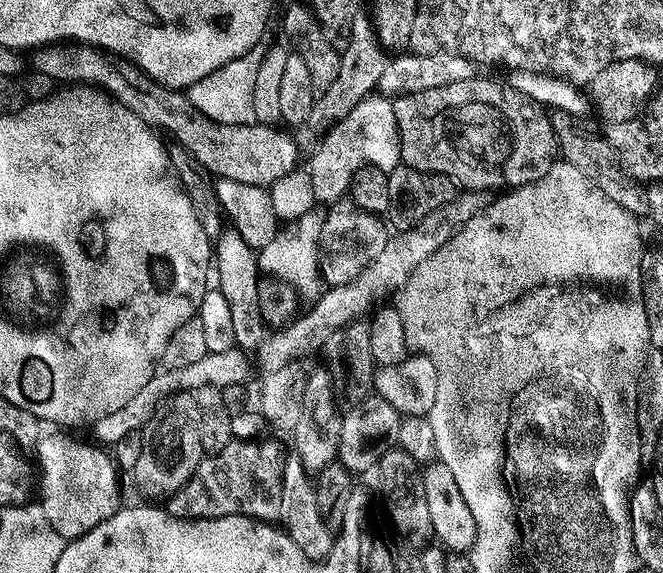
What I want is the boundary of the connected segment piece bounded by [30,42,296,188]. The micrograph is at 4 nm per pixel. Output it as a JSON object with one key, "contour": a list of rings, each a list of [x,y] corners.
{"contour":[[[48,42],[37,47],[30,56],[33,69],[42,74],[50,74],[54,82],[85,82],[99,86],[112,93],[126,105],[133,116],[142,118],[153,129],[164,128],[173,136],[179,147],[185,148],[202,163],[213,177],[230,182],[246,182],[246,186],[268,188],[280,183],[284,176],[293,175],[292,166],[296,162],[296,144],[276,126],[265,124],[223,124],[206,118],[194,102],[183,91],[175,88],[148,86],[143,92],[135,88],[101,49],[79,42]]]}

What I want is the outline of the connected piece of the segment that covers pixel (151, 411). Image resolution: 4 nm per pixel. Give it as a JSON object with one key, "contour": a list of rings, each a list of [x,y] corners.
{"contour":[[[233,346],[221,353],[208,352],[206,358],[202,358],[202,362],[194,362],[190,366],[178,366],[153,372],[150,382],[146,382],[146,386],[142,386],[142,390],[138,390],[138,394],[134,394],[134,398],[130,398],[130,402],[126,402],[126,406],[120,407],[118,410],[114,410],[114,414],[106,414],[106,418],[96,421],[94,431],[96,431],[97,438],[95,437],[95,439],[105,445],[114,446],[132,432],[140,432],[144,425],[156,415],[157,408],[175,392],[195,394],[198,389],[207,384],[219,389],[230,386],[240,376],[238,375],[240,355],[242,355],[241,349]]]}

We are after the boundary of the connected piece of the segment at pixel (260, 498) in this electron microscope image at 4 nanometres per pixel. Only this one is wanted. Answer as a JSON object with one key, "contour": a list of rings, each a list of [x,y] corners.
{"contour":[[[233,438],[220,452],[205,455],[196,474],[191,476],[186,486],[182,486],[167,497],[166,511],[174,518],[183,520],[213,520],[223,516],[249,516],[265,522],[279,521],[282,514],[283,470],[286,461],[284,448],[276,440]]]}

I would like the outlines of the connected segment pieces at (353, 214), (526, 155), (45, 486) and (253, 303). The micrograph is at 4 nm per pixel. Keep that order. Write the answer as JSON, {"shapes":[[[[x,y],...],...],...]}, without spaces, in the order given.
{"shapes":[[[[341,198],[327,205],[320,221],[322,251],[319,253],[319,258],[323,283],[328,286],[342,286],[358,278],[361,270],[374,258],[378,258],[378,254],[382,254],[382,249],[389,238],[389,225],[377,213],[367,212],[351,198]]],[[[473,78],[471,80],[450,82],[446,86],[438,86],[434,90],[404,94],[394,103],[394,118],[398,122],[398,130],[400,131],[400,158],[403,167],[422,170],[423,172],[437,172],[443,176],[448,176],[451,180],[456,181],[457,185],[464,190],[488,190],[491,189],[491,184],[504,184],[507,180],[517,180],[514,182],[517,185],[523,186],[545,176],[548,173],[549,165],[558,156],[558,145],[551,115],[546,111],[543,104],[534,103],[529,96],[522,94],[508,82],[499,84],[496,80],[479,80],[479,78]]],[[[58,430],[52,432],[43,435],[36,444],[36,460],[39,471],[40,468],[42,470],[40,503],[45,520],[50,522],[58,534],[69,540],[88,533],[99,522],[112,517],[121,507],[117,465],[113,457],[104,452],[106,450],[103,447],[95,443],[88,444],[68,434],[60,434]]],[[[232,226],[225,227],[214,240],[214,280],[224,300],[229,304],[235,343],[244,350],[255,349],[266,332],[264,315],[260,312],[262,273],[257,253],[250,246],[246,246],[242,234],[236,232]]]]}

